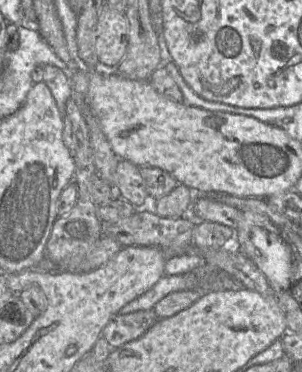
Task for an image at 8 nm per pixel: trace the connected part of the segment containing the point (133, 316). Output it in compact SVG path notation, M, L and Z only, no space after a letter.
M154 310L136 311L126 315L117 314L103 328L100 338L104 338L110 347L115 349L143 336L158 320Z

